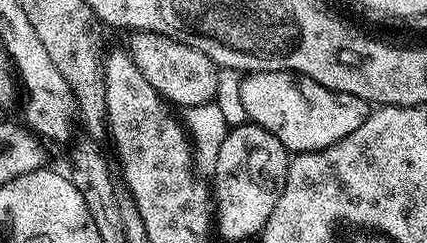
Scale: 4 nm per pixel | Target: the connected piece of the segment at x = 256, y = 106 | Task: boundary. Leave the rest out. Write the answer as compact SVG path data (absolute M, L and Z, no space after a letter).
M290 71L249 73L240 85L240 105L249 122L274 135L289 154L325 149L354 131L364 121L362 103L354 95L322 87L314 79Z

